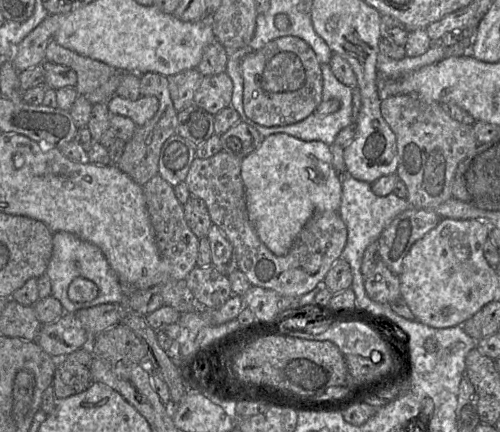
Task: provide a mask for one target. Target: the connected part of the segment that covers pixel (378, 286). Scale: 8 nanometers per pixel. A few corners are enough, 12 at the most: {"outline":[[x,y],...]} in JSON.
{"outline":[[381,259],[365,277],[368,297],[390,304],[401,297],[399,276]]}

